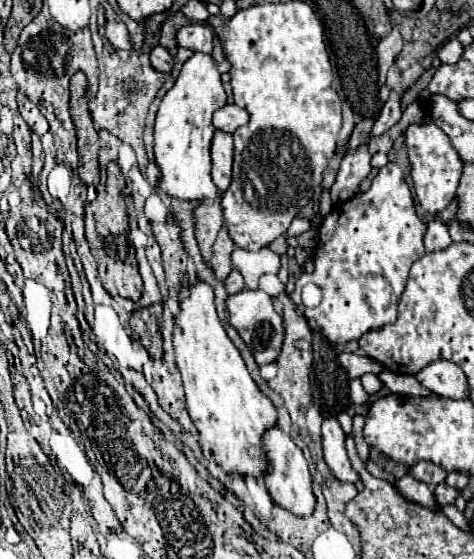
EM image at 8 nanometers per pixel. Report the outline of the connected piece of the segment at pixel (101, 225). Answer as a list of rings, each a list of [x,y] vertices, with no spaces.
[[[111,161],[111,163],[109,163],[109,165],[107,165],[107,181],[106,181],[105,189],[103,191],[101,191],[101,192],[98,192],[97,198],[94,201],[92,201],[91,203],[87,202],[86,205],[85,205],[85,208],[84,208],[84,224],[85,224],[85,213],[87,213],[87,211],[93,211],[93,219],[95,219],[95,231],[97,231],[97,233],[99,233],[99,239],[103,239],[103,249],[99,249],[99,251],[95,251],[95,249],[91,249],[91,250],[92,250],[92,253],[93,253],[94,257],[97,260],[97,263],[98,263],[98,276],[99,276],[105,290],[112,296],[119,295],[121,297],[129,298],[129,299],[131,299],[133,301],[137,301],[137,299],[139,299],[139,297],[141,295],[141,292],[142,292],[142,289],[143,289],[143,282],[142,282],[142,278],[141,278],[141,275],[140,275],[139,270],[138,270],[138,265],[137,265],[137,261],[136,261],[136,258],[135,258],[135,252],[132,251],[131,254],[130,254],[130,248],[129,248],[128,239],[127,239],[127,229],[129,229],[128,217],[127,217],[127,213],[126,213],[125,197],[123,197],[123,193],[121,193],[121,187],[125,187],[125,177],[123,177],[123,173],[121,173],[121,169],[119,169],[119,165],[117,165],[117,163],[115,163],[115,161]]]

